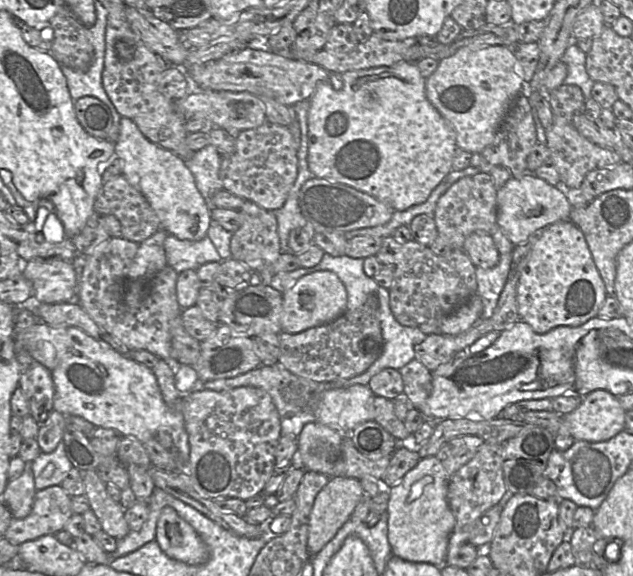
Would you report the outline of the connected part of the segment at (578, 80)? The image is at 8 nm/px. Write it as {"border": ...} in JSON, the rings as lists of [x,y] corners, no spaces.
{"border":[[[571,42],[561,61],[567,66],[564,84],[578,86],[585,100],[588,100],[591,98],[591,90],[595,82],[586,71],[586,55],[574,42]]]}

